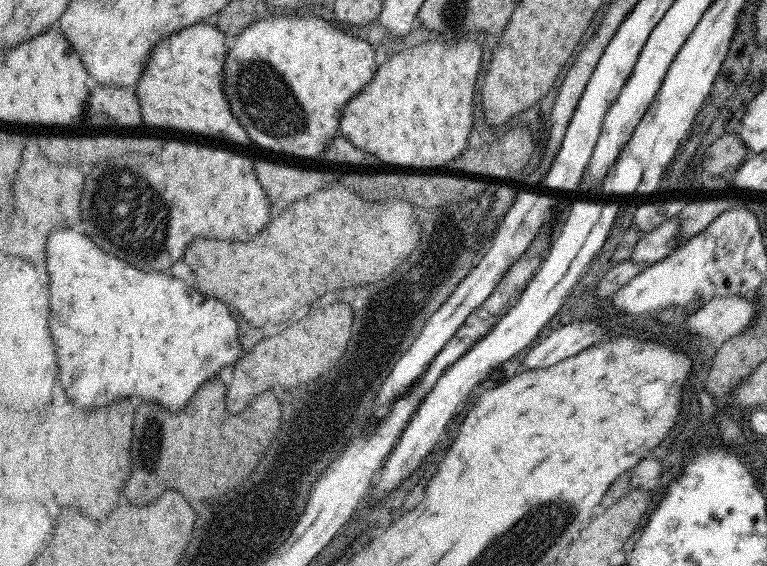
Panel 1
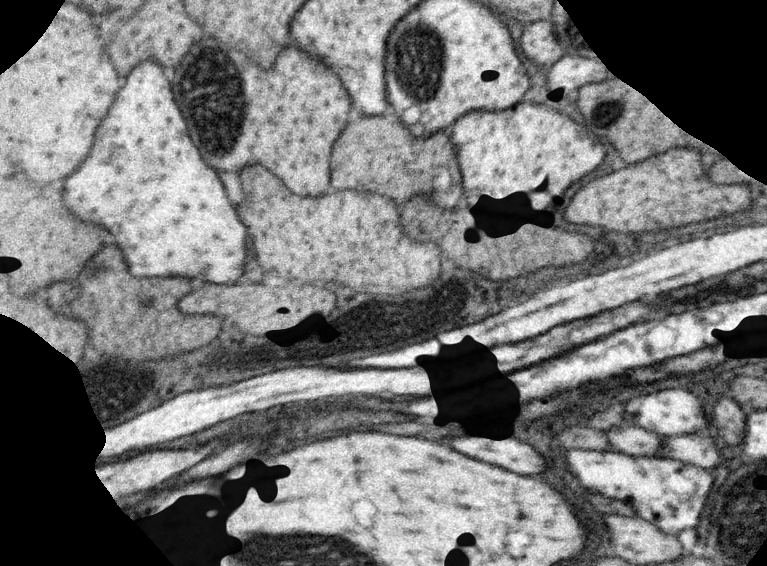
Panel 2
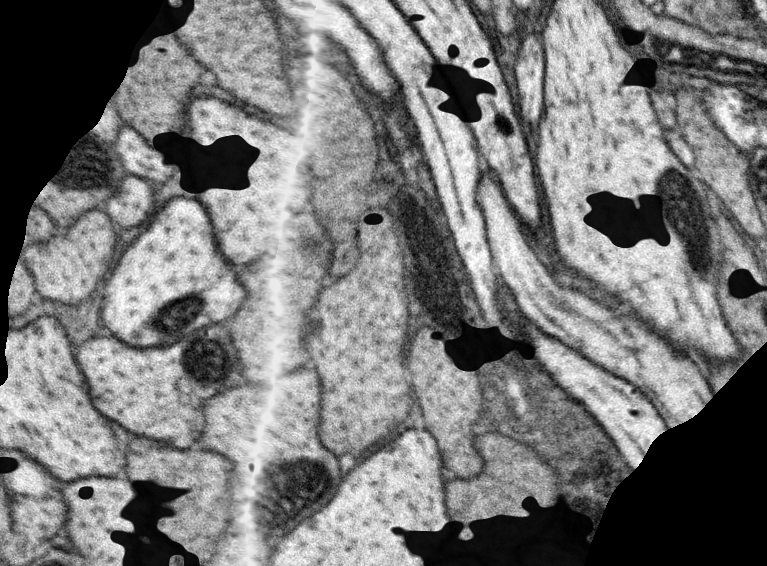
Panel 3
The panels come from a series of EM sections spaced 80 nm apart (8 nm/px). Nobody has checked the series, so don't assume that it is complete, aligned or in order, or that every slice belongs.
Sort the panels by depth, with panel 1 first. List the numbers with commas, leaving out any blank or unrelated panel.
1, 2, 3

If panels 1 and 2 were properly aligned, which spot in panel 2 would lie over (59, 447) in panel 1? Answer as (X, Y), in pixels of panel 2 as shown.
(33, 211)

